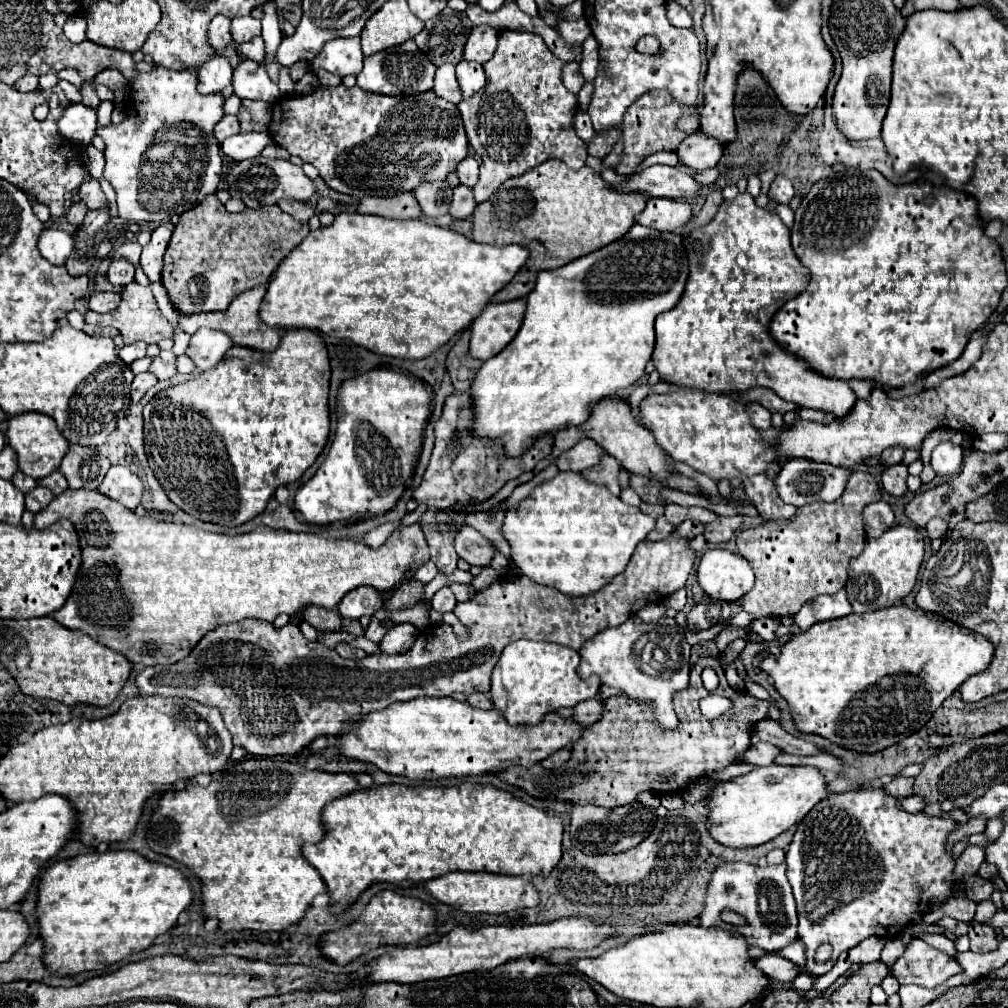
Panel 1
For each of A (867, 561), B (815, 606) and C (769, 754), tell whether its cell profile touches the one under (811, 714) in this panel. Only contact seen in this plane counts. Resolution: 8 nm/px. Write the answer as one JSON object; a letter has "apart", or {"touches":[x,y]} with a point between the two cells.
{"A":{"touches":[877,609]},"B":{"touches":[824,621]},"C":"apart"}

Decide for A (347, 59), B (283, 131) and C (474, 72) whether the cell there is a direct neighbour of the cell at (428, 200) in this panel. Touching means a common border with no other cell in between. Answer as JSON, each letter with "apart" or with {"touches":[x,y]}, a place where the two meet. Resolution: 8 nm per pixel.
{"A":"apart","B":{"touches":[428,181]},"C":"apart"}

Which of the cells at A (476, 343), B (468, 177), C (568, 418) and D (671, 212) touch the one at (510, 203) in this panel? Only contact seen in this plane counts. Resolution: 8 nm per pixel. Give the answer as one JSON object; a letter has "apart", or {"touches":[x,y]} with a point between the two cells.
{"A":{"touches":[509,300]},"B":"apart","C":{"touches":[578,257]},"D":{"touches":[642,211]}}

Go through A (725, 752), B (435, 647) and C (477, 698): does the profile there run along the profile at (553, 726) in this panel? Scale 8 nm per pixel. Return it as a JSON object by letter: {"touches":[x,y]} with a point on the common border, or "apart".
{"A":{"touches":[518,765]},"B":{"touches":[386,707]},"C":{"touches":[478,707]}}

